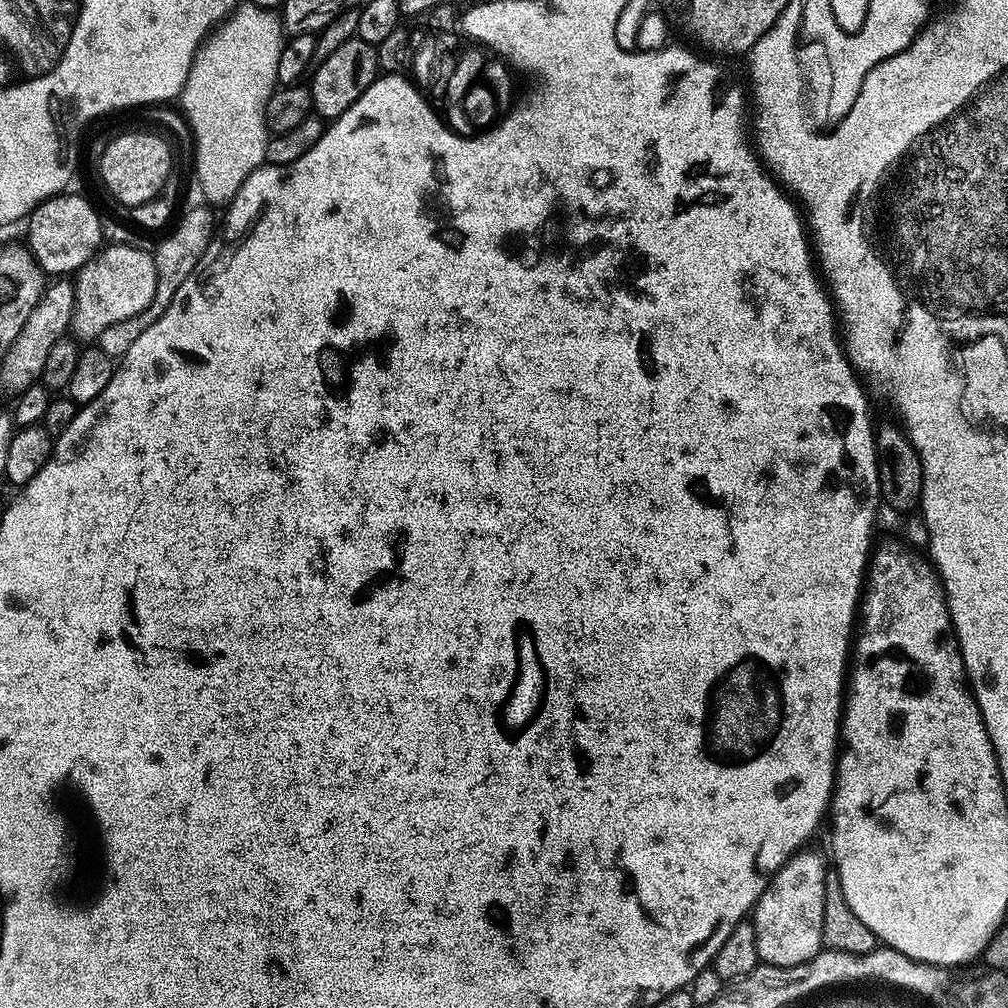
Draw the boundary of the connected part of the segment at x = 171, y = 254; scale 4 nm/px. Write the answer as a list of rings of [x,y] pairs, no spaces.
[[[192,208],[181,220],[179,217],[175,221],[174,227],[167,233],[169,236],[157,248],[154,248],[156,273],[158,274],[158,286],[154,290],[154,298],[150,302],[150,306],[146,306],[146,310],[142,310],[142,314],[138,314],[126,322],[114,322],[114,326],[102,330],[102,334],[98,338],[98,347],[107,356],[113,358],[124,356],[126,350],[130,350],[130,346],[134,346],[134,341],[147,328],[154,326],[154,322],[158,322],[158,318],[162,318],[162,314],[166,314],[166,306],[170,306],[174,294],[178,294],[178,286],[182,286],[182,282],[186,282],[186,278],[190,278],[190,274],[198,266],[202,254],[206,254],[208,243],[214,239],[214,231],[212,232],[212,216],[207,212],[209,209],[204,208]]]

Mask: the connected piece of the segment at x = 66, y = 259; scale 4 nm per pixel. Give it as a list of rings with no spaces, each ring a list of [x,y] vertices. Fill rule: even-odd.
[[[61,194],[52,196],[48,200],[43,200],[29,216],[26,217],[28,224],[28,241],[26,247],[36,259],[36,264],[52,278],[64,278],[69,274],[79,272],[80,268],[86,261],[91,260],[102,247],[103,234],[100,225],[101,213],[96,213],[96,208],[88,200],[83,200],[80,196],[68,196]]]

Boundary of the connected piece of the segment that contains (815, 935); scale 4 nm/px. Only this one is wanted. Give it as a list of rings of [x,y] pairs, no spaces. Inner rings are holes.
[[[808,851],[797,852],[772,875],[767,890],[750,913],[750,923],[756,927],[758,954],[765,964],[773,964],[776,967],[798,966],[799,963],[808,962],[819,954],[824,944],[822,906],[826,902],[826,878],[830,868],[829,865],[824,865],[824,860],[818,853]]]

